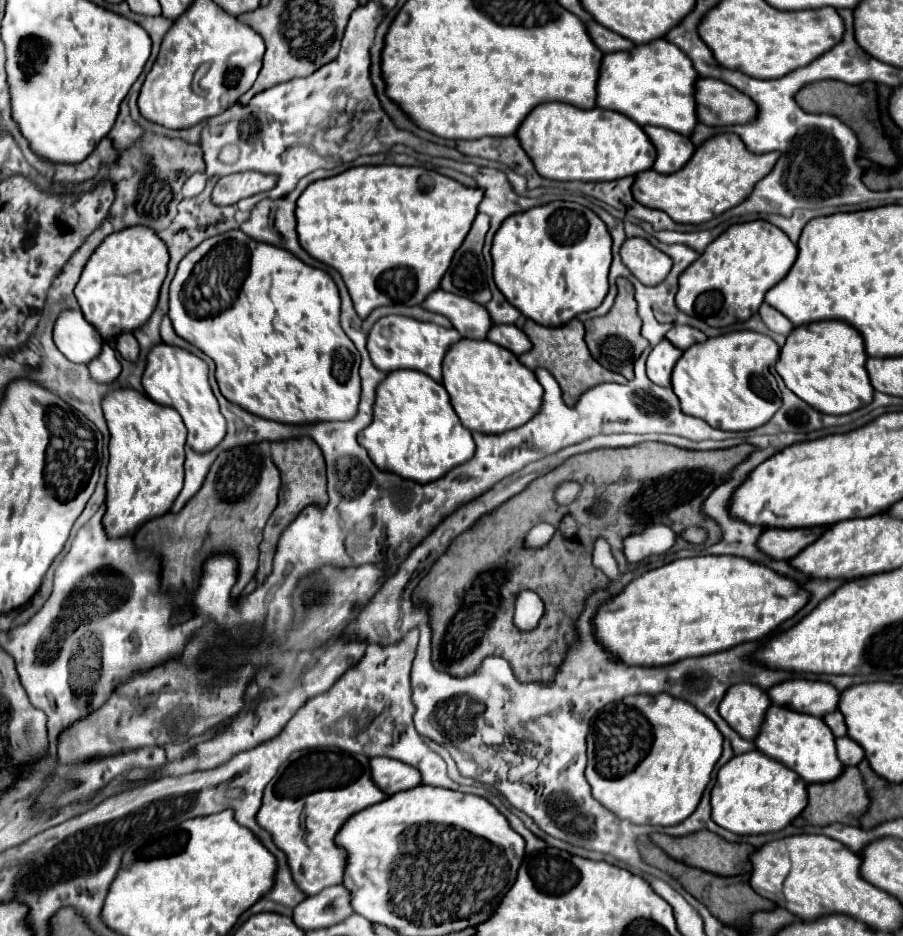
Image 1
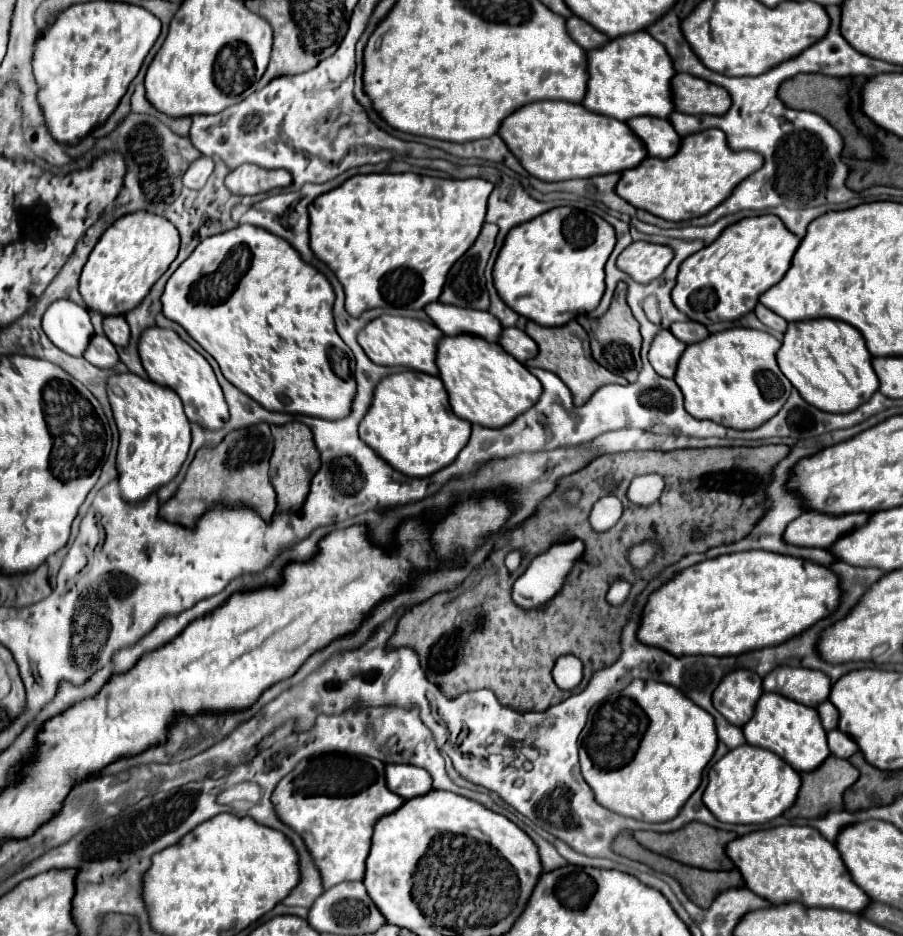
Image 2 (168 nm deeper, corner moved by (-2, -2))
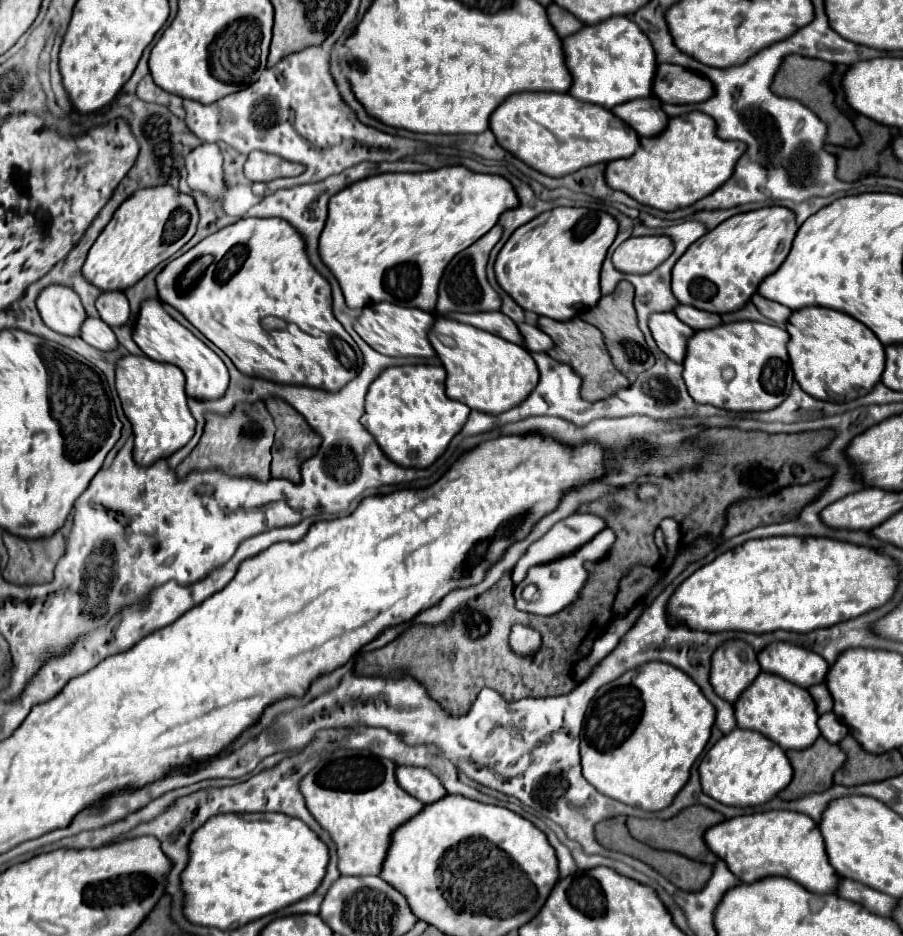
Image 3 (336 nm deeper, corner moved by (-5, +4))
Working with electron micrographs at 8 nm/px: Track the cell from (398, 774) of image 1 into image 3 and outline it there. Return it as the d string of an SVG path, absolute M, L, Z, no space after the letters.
M397 766L395 768L397 782L405 792L421 800L423 804L431 804L447 794L443 784L433 776L427 768L409 768L409 766Z

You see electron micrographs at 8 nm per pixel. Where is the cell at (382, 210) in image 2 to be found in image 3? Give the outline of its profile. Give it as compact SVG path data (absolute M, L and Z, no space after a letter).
M445 166L413 174L375 174L343 188L329 200L329 216L319 238L319 254L337 276L349 308L393 302L431 312L435 310L439 280L451 258L489 232L501 212L515 206L515 190L503 176L479 174L465 166Z

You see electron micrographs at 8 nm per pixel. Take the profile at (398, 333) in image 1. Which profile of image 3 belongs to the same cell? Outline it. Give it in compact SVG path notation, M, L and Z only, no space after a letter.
M379 302L367 306L359 320L355 322L355 332L377 352L385 356L419 356L419 358L433 358L435 350L429 344L427 332L435 324L433 314L419 310L419 308L403 308L391 302Z

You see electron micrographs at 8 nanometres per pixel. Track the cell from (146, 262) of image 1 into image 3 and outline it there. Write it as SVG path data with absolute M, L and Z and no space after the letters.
M171 186L137 190L121 204L121 208L117 208L111 222L91 246L83 264L83 276L101 292L123 292L189 242L195 234L195 226L197 208L191 196L185 196Z

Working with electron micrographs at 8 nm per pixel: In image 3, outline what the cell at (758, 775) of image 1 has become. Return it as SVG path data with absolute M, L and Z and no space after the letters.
M735 728L733 732L725 734L705 754L699 766L699 774L701 774L701 788L707 796L727 806L749 808L767 804L769 800L777 798L777 794L789 786L793 778L793 768L781 746L761 736L759 732Z

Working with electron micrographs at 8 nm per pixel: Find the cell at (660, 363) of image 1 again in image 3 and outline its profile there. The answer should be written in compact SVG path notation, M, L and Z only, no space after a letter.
M673 312L651 314L649 328L657 342L657 348L673 362L681 364L685 358L687 340L693 336L693 330L687 328Z

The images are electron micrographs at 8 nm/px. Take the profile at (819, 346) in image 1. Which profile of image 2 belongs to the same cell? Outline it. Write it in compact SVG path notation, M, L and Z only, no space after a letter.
M814 318L814 320L802 320L802 322L790 322L782 348L778 350L778 364L780 370L786 374L786 378L792 382L792 386L800 392L800 396L810 402L812 406L818 406L826 412L850 412L862 406L862 402L868 402L870 396L878 390L878 376L872 368L872 356L864 344L864 338L854 326L832 320L832 318Z

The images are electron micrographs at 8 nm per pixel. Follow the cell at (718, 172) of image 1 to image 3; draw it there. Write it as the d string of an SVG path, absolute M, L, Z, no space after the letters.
M689 112L671 118L667 128L655 138L641 138L641 148L625 160L607 164L605 180L613 190L621 190L639 204L673 212L687 208L697 200L713 194L735 172L737 160L745 154L747 144L721 140L715 130L715 120L703 112Z

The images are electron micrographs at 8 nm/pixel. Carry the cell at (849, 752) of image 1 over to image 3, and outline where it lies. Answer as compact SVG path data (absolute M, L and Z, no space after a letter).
M833 712L823 714L819 718L819 728L821 728L821 736L827 738L831 744L839 744L849 734L847 726Z

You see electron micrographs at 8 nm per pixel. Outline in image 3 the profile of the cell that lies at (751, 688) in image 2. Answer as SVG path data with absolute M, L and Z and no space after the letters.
M729 640L725 646L719 646L713 652L711 658L711 686L715 690L715 694L731 704L735 704L743 692L743 688L749 688L749 684L759 676L761 668L757 662L757 654L753 652L753 648L741 640Z

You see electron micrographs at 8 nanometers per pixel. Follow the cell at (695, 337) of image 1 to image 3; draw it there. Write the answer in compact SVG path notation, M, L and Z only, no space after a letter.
M679 304L673 312L675 312L675 316L677 316L683 324L687 324L687 326L693 328L693 330L707 330L707 328L715 328L715 326L721 324L719 314L711 314L711 312L693 308L693 306L683 306L683 304Z

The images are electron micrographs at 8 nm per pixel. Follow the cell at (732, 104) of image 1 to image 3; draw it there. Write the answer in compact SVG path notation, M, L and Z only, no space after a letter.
M659 64L653 94L669 104L697 104L715 94L711 80L675 64Z

